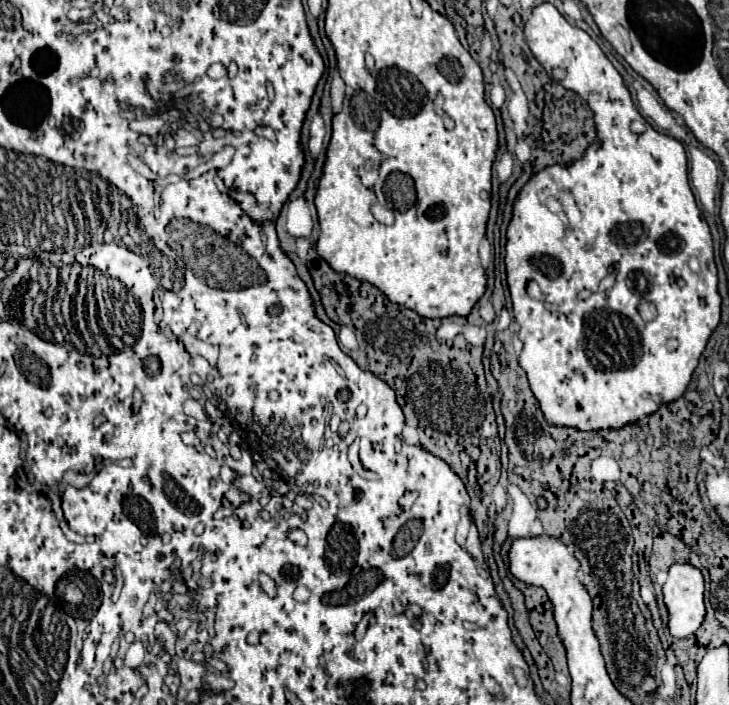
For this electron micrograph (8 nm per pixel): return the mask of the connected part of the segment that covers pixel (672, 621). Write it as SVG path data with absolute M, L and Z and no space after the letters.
M674 564L662 586L664 606L668 610L668 632L676 638L690 636L704 620L704 578L690 564Z

